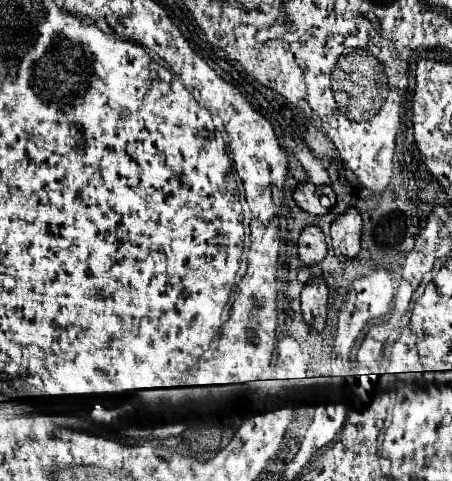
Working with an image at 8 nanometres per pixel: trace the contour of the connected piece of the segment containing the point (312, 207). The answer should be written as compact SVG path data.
M299 183L295 193L293 193L293 199L295 203L311 213L311 215L319 215L323 217L325 213L329 213L333 207L335 207L335 193L331 187L325 187L325 185L313 185L313 183Z

